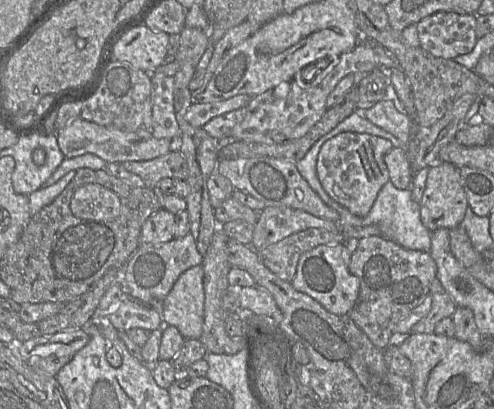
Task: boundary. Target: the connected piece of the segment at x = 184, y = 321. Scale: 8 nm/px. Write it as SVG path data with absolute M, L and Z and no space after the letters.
M202 264L184 271L162 301L163 325L175 326L185 339L199 339L204 324L204 269Z

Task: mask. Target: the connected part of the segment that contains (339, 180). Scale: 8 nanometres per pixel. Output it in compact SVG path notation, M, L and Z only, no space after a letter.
M342 132L321 147L316 164L320 183L329 196L353 215L364 217L379 191L389 181L384 157L393 148L385 138L366 133Z

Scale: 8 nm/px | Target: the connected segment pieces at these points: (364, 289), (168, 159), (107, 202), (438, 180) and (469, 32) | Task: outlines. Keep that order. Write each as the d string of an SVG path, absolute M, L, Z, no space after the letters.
M381 236L359 240L351 254L349 270L358 278L360 288L357 300L347 315L381 350L397 339L392 333L393 326L429 294L430 284L437 274L436 263L430 253L406 249Z
M171 150L167 154L145 161L127 161L124 168L138 175L147 188L156 188L163 178L186 180L188 176L187 162L179 150Z
M100 184L79 187L70 203L73 215L85 221L109 222L118 218L122 205L118 195Z
M436 162L431 165L419 205L421 222L430 232L439 228L449 230L457 228L463 221L466 209L468 208L459 168L450 163L443 162Z
M440 11L417 26L420 47L427 53L444 59L470 53L476 42L476 14Z

